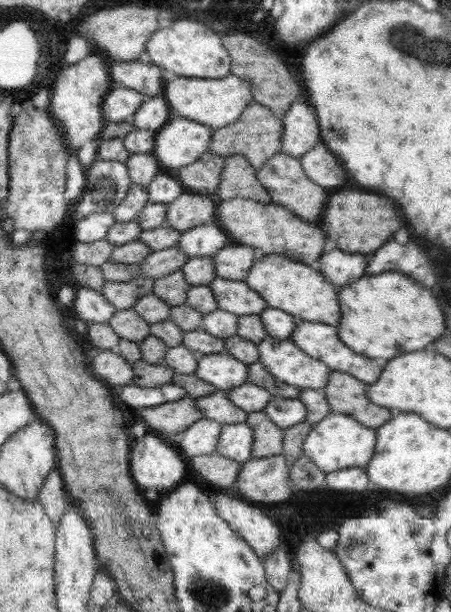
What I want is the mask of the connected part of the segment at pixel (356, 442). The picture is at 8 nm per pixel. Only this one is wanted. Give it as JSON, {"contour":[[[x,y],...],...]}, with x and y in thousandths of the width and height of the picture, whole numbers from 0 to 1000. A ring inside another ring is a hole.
{"contour":[[[732,673],[718,686],[694,694],[674,719],[670,739],[723,773],[761,765],[809,765],[829,743],[834,717],[834,703],[796,693],[776,680]]]}

